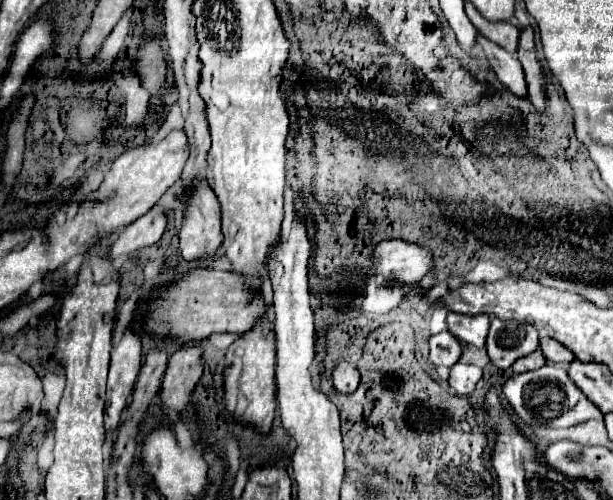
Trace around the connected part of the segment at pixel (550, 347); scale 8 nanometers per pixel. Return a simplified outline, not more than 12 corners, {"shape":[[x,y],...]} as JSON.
{"shape":[[542,337],[544,357],[550,363],[570,365],[576,359],[570,349],[552,337]]}

